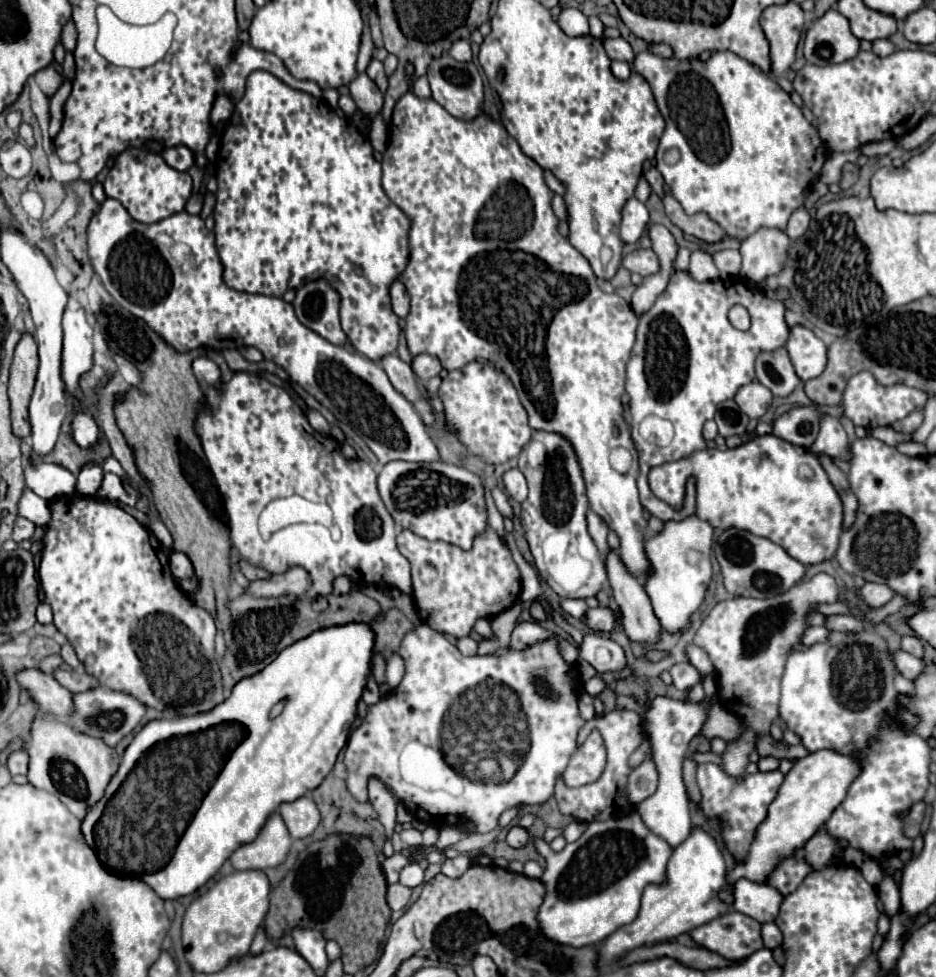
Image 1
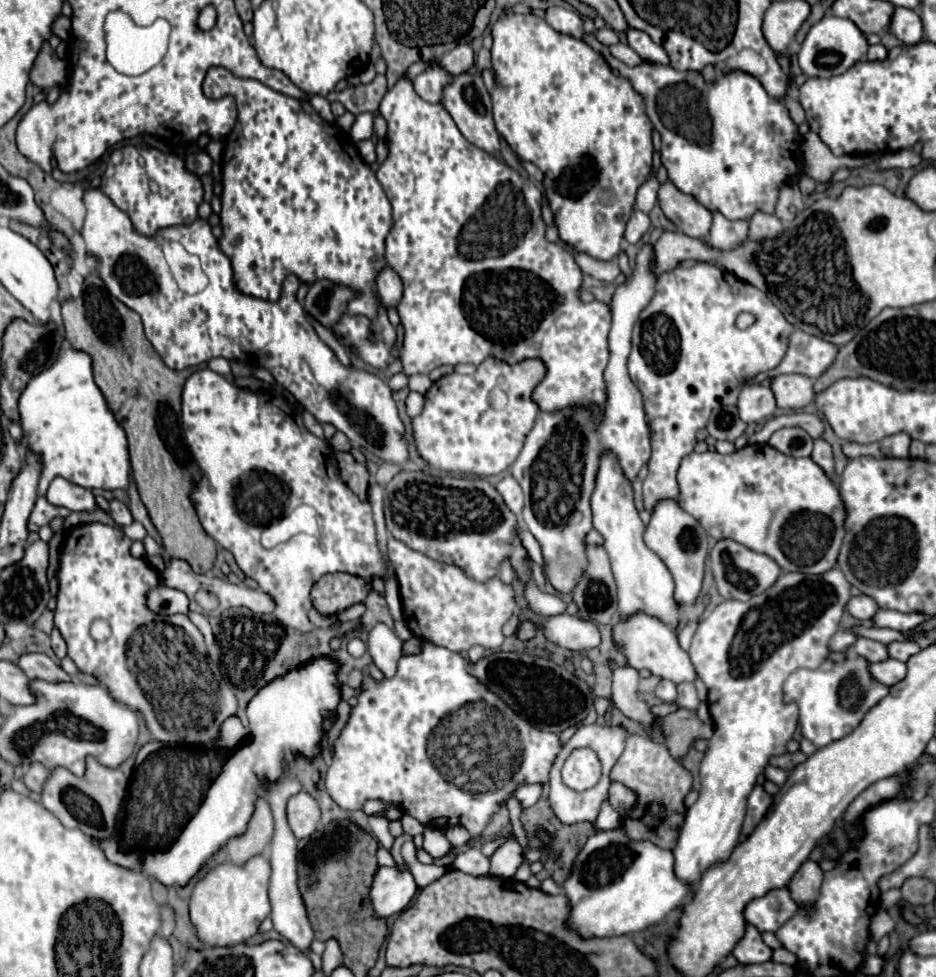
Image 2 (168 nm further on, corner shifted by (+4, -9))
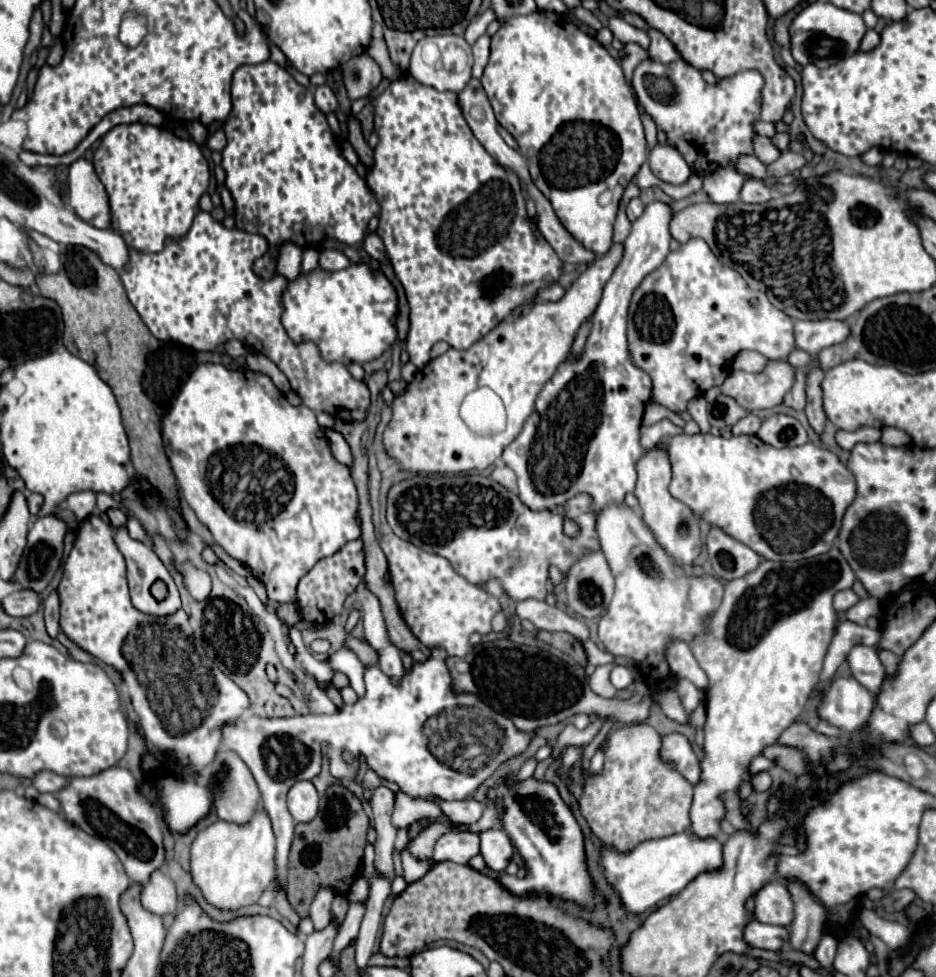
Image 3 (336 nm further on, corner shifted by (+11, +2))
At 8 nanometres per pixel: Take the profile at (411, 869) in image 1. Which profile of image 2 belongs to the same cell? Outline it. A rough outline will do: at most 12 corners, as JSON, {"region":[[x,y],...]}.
{"region":[[379,868],[371,888],[377,916],[405,910],[417,892],[409,870]]}

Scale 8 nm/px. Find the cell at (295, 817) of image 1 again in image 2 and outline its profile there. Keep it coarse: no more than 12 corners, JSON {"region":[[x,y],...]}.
{"region":[[307,792],[287,802],[297,840],[317,830],[319,806]]}

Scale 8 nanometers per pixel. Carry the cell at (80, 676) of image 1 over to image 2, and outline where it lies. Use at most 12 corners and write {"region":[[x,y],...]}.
{"region":[[25,654],[19,666],[29,678],[71,680],[49,656]]}

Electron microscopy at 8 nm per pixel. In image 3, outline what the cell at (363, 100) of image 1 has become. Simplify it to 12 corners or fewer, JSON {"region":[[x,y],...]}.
{"region":[[368,53],[338,69],[352,101],[370,95],[382,81]]}

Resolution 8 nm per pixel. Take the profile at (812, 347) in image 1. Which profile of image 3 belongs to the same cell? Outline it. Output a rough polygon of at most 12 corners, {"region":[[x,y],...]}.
{"region":[[796,321],[796,347],[818,355],[842,343],[848,321]]}

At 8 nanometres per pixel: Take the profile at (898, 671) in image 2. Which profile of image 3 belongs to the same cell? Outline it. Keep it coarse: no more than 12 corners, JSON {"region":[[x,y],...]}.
{"region":[[856,645],[848,661],[852,677],[880,693],[884,665],[876,647]]}

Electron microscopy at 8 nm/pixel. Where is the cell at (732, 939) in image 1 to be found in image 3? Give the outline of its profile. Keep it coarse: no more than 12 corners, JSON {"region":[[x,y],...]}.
{"region":[[752,921],[744,939],[752,947],[780,951],[788,927]]}

